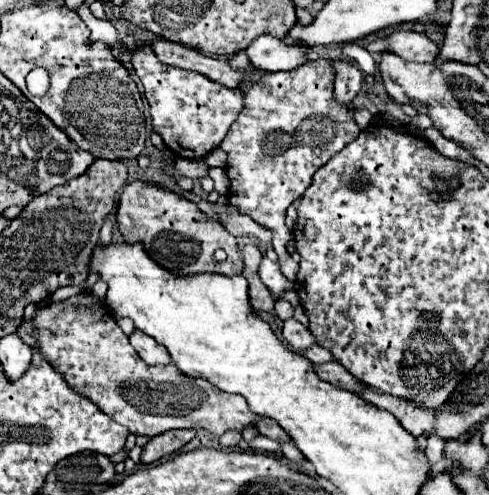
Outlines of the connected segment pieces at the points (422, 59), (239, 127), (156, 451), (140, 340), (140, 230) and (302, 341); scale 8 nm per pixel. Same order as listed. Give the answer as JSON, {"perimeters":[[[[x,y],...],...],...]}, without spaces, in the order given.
{"perimeters":[[[[397,31],[389,35],[387,39],[373,41],[367,51],[371,53],[383,53],[391,51],[399,55],[405,61],[417,61],[417,63],[433,63],[439,51],[439,45],[425,37],[425,33],[415,31]]],[[[325,59],[309,61],[295,71],[265,75],[259,83],[253,83],[253,87],[245,93],[243,109],[235,119],[235,123],[229,127],[223,143],[219,145],[229,155],[227,159],[227,175],[231,179],[229,187],[231,191],[227,191],[229,203],[239,207],[241,213],[249,215],[259,225],[273,229],[273,249],[277,251],[278,265],[283,275],[291,282],[296,282],[299,264],[295,263],[285,249],[287,241],[293,239],[293,231],[285,225],[285,211],[311,185],[313,173],[361,133],[361,129],[353,119],[355,113],[353,103],[341,105],[335,101],[333,77],[335,73]]],[[[167,431],[163,435],[157,435],[155,439],[149,439],[149,443],[143,447],[141,461],[143,463],[155,463],[155,461],[163,459],[165,455],[179,451],[193,437],[195,437],[195,431]]],[[[135,329],[129,335],[129,341],[145,363],[149,363],[149,365],[157,365],[157,363],[167,365],[167,363],[171,363],[171,355],[167,355],[167,349],[159,347],[159,343],[155,343],[155,339],[151,339],[149,335],[143,335],[143,331]]],[[[141,181],[127,184],[119,199],[117,223],[127,243],[141,241],[147,253],[159,265],[179,275],[193,275],[207,271],[221,275],[237,275],[243,271],[243,261],[215,261],[213,257],[217,249],[223,249],[227,257],[235,259],[239,257],[237,239],[231,233],[227,233],[227,229],[217,221],[217,217],[213,213],[201,211],[193,201],[165,187],[145,185]]],[[[287,319],[285,321],[283,337],[289,343],[289,347],[295,349],[295,351],[309,349],[309,347],[313,347],[317,343],[317,339],[311,335],[311,331],[303,323],[299,323],[297,319]]]]}

